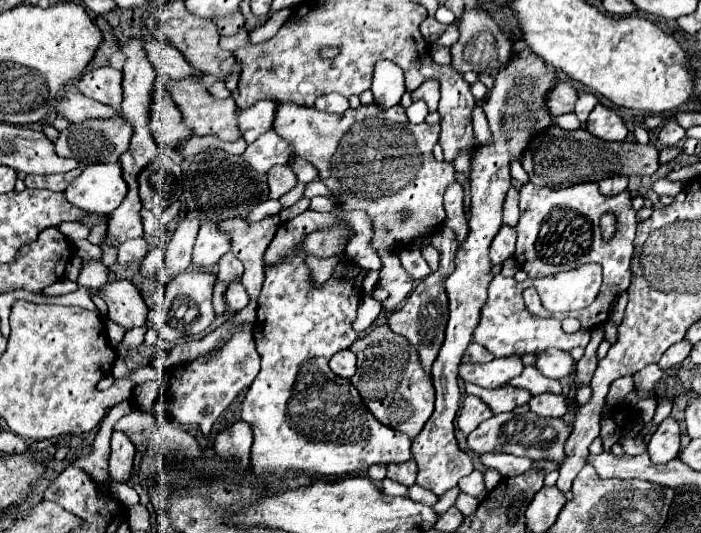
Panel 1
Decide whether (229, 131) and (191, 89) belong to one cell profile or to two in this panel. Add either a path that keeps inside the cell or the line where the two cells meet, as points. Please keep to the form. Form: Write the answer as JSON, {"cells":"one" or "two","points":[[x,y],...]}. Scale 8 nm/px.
{"cells":"one","points":[[217,107]]}

